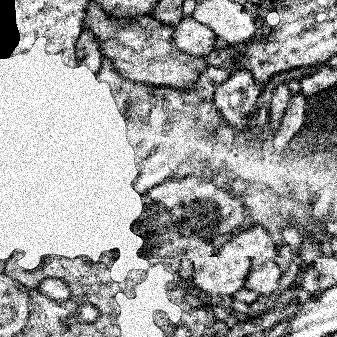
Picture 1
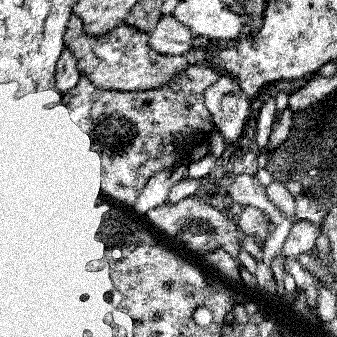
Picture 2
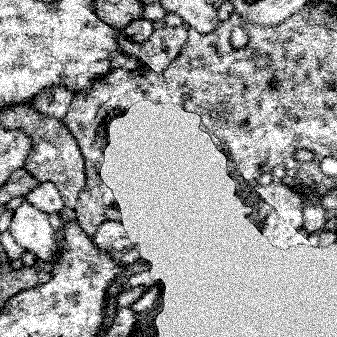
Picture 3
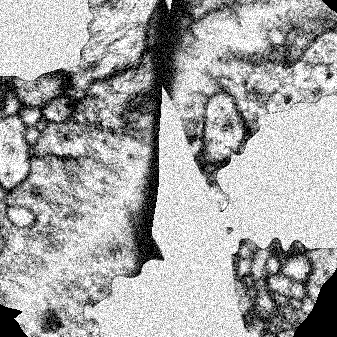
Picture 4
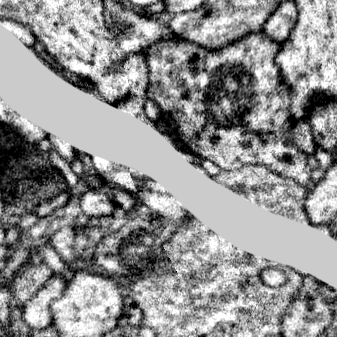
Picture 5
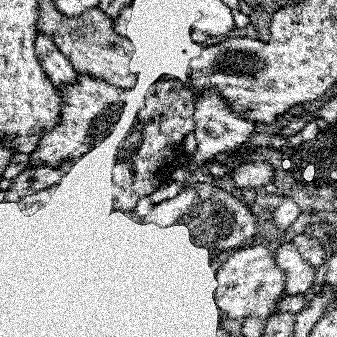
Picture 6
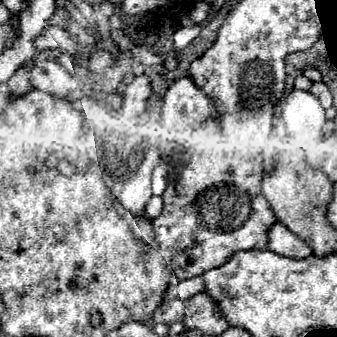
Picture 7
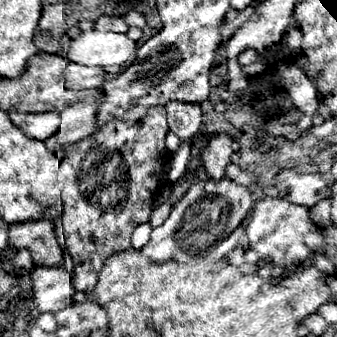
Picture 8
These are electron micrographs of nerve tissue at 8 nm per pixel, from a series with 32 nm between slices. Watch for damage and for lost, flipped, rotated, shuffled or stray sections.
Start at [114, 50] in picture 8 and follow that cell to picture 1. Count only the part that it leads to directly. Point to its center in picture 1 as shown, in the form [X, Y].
[228, 22]

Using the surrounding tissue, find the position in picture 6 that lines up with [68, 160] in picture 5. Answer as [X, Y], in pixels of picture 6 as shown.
[289, 133]

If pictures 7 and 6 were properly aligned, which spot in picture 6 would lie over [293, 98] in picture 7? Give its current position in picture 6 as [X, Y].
[225, 25]

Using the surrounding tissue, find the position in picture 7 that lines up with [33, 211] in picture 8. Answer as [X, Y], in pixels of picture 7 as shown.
[221, 301]

